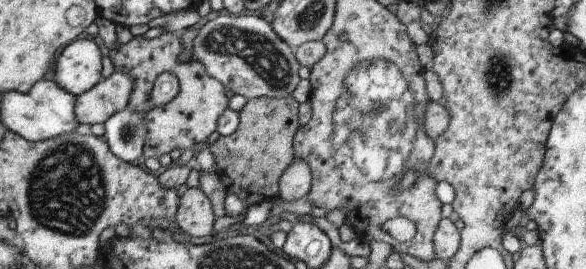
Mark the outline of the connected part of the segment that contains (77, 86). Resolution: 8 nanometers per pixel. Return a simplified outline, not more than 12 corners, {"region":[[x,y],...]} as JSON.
{"region":[[73,41],[56,57],[55,81],[75,96],[101,81],[94,41]]}

